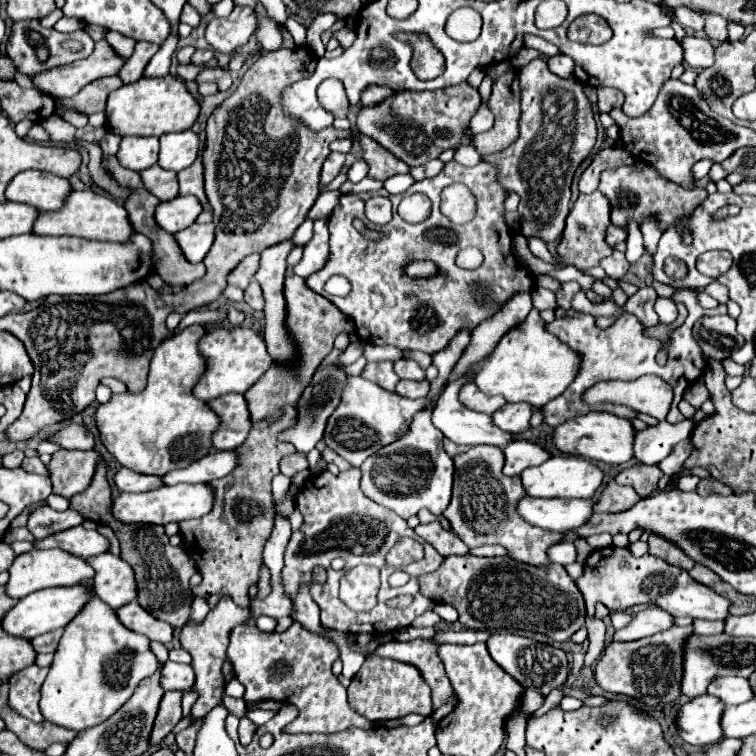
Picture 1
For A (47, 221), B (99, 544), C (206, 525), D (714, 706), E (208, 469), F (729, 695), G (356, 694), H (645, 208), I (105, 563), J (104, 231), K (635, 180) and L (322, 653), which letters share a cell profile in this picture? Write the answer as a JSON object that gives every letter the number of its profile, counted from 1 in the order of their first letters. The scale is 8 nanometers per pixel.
{"A":1,"B":2,"C":3,"D":4,"E":5,"F":6,"G":7,"H":8,"I":9,"J":1,"K":8,"L":10}

